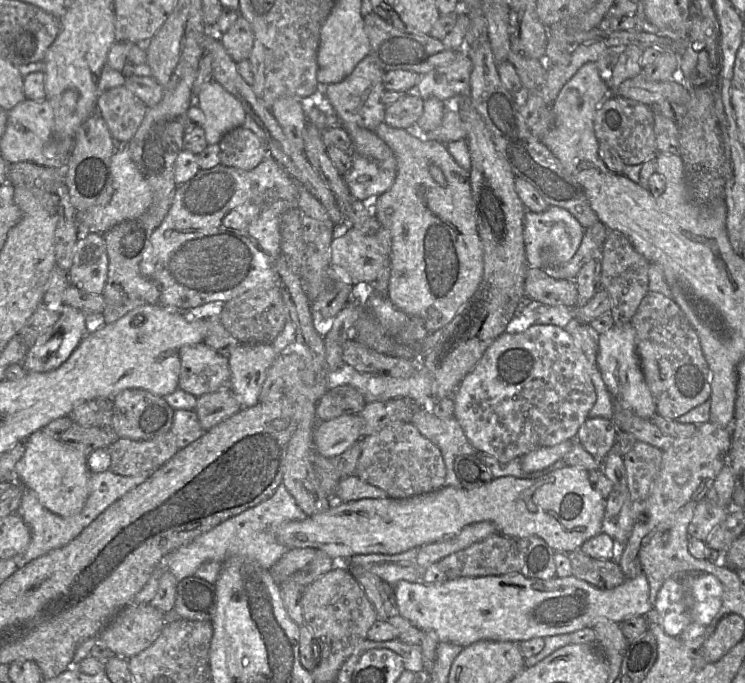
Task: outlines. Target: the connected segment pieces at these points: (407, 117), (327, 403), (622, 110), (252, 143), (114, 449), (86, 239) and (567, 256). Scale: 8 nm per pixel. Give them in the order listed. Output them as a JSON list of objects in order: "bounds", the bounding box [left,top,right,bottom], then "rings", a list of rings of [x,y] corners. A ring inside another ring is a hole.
[{"bounds":[385,91,424,129],"rings":[[[414,91],[390,104],[385,110],[385,122],[395,128],[412,129],[424,111],[424,100]]]},{"bounds":[317,383,367,422],"rings":[[[333,383],[317,406],[318,422],[331,421],[349,414],[359,414],[367,404],[363,395],[345,383]]]},{"bounds":[594,94,658,165],"rings":[[[609,94],[595,111],[594,135],[598,143],[611,146],[625,165],[641,165],[658,153],[654,134],[654,111],[645,104]]]},{"bounds":[218,126,268,170],"rings":[[[244,126],[226,133],[218,145],[220,164],[241,170],[255,168],[268,154],[267,144]]]},{"bounds":[108,431,178,476],"rings":[[[171,431],[153,440],[115,439],[108,450],[109,469],[123,476],[153,473],[178,451]]]},{"bounds":[70,234,109,293],"rings":[[[82,234],[76,243],[70,283],[90,292],[103,293],[108,278],[109,257],[104,234]]]},{"bounds":[524,206,584,269],"rings":[[[549,206],[544,212],[527,210],[524,218],[524,242],[529,267],[537,269],[558,268],[573,259],[578,251],[584,229],[565,209]]]}]

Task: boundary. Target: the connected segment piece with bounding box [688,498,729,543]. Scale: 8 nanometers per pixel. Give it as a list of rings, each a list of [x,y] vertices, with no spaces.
[[[703,498],[697,505],[688,525],[689,538],[695,538],[706,543],[708,535],[726,518],[728,511],[729,506],[717,506]]]

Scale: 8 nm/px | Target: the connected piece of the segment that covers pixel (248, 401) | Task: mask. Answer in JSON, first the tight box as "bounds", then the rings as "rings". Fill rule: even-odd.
{"bounds":[229,343,277,408],"rings":[[[239,343],[229,357],[230,387],[242,405],[248,408],[258,404],[267,371],[277,354],[269,343]]]}

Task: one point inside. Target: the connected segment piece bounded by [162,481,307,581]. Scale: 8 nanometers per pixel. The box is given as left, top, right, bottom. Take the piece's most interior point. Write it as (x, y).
(251, 534)

